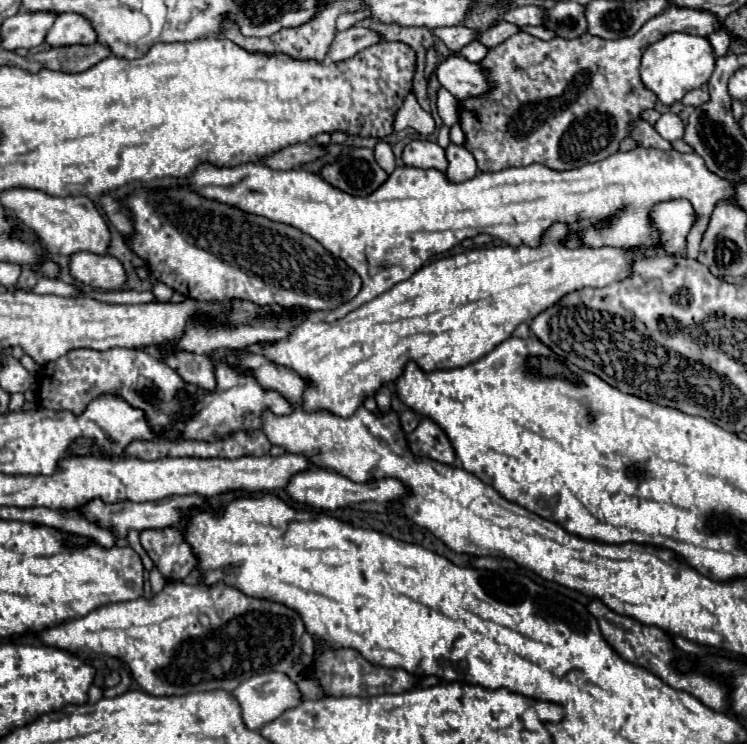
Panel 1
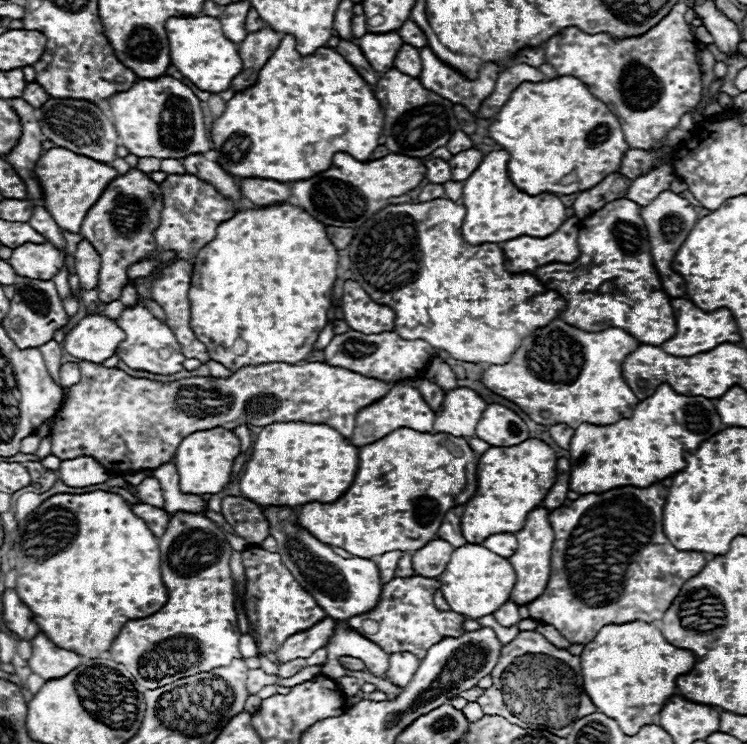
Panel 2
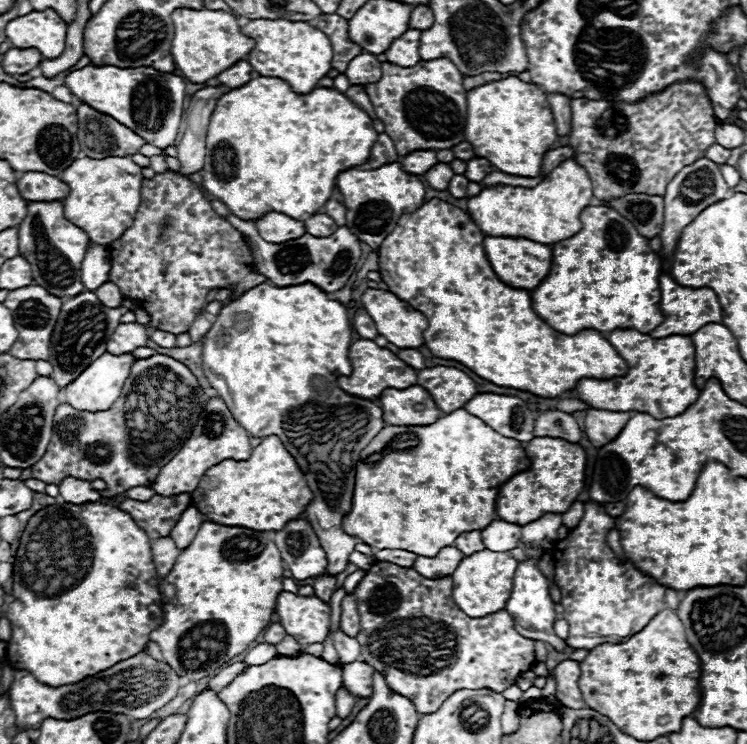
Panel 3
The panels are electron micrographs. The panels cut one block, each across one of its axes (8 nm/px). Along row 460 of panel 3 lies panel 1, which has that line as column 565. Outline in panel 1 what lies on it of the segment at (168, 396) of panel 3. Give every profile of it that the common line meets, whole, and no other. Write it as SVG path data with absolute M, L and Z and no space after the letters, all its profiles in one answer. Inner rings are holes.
M668 6L662 14L654 16L652 20L648 20L634 36L626 36L626 38L618 38L618 40L602 40L598 36L592 36L592 34L582 34L578 38L552 38L548 42L540 40L540 38L534 38L526 32L518 32L514 34L512 38L508 38L506 42L502 42L500 46L496 48L490 48L488 56L480 62L484 64L488 70L490 70L490 84L492 84L492 90L480 98L468 98L468 100L462 100L460 102L460 124L462 124L462 130L466 134L466 148L472 152L472 156L476 158L478 162L478 168L480 172L496 172L496 170L504 170L504 168L512 168L512 166L528 166L528 164L546 164L550 168L556 168L556 170L564 170L564 168L580 168L588 162L600 162L608 156L612 156L616 150L618 150L618 144L620 140L624 140L626 136L630 136L630 130L632 130L632 122L640 120L640 112L646 110L646 108L654 108L654 102L656 102L656 94L650 92L642 78L640 78L640 60L642 60L642 54L644 50L654 44L656 40L664 38L666 34L670 32L686 32L686 34L694 34L694 36L710 36L712 32L718 32L722 30L722 22L708 10L694 10L694 8L680 8L680 6Z

